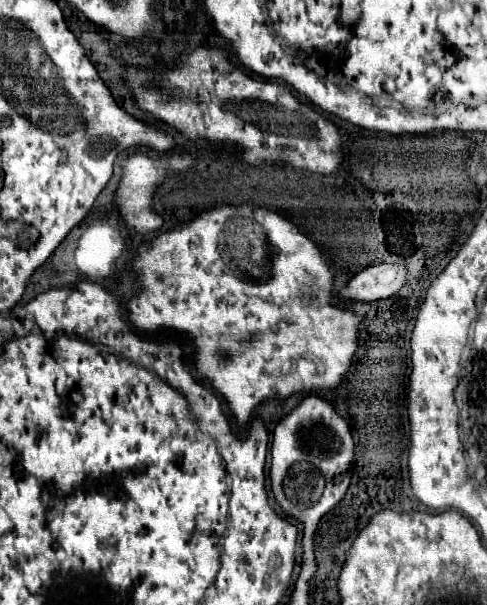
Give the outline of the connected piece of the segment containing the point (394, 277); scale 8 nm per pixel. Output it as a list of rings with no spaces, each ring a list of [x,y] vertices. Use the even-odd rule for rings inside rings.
[[[377,264],[355,274],[341,290],[341,296],[361,302],[391,298],[407,284],[407,278],[409,270],[405,264]]]

